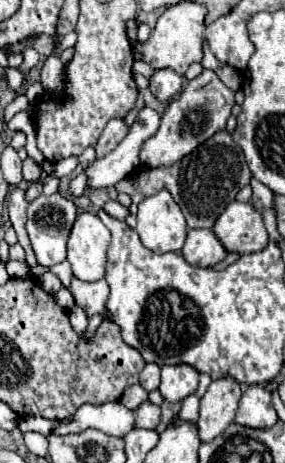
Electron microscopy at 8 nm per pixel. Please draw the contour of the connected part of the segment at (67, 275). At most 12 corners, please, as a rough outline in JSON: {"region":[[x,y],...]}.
{"region":[[69,262],[55,264],[51,270],[65,288],[73,278]]}

